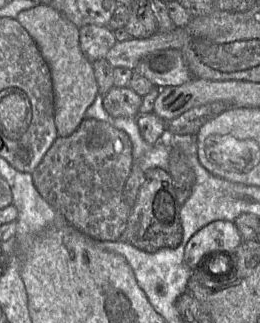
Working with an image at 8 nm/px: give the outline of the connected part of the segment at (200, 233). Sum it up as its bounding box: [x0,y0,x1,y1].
[184,220,243,280]

